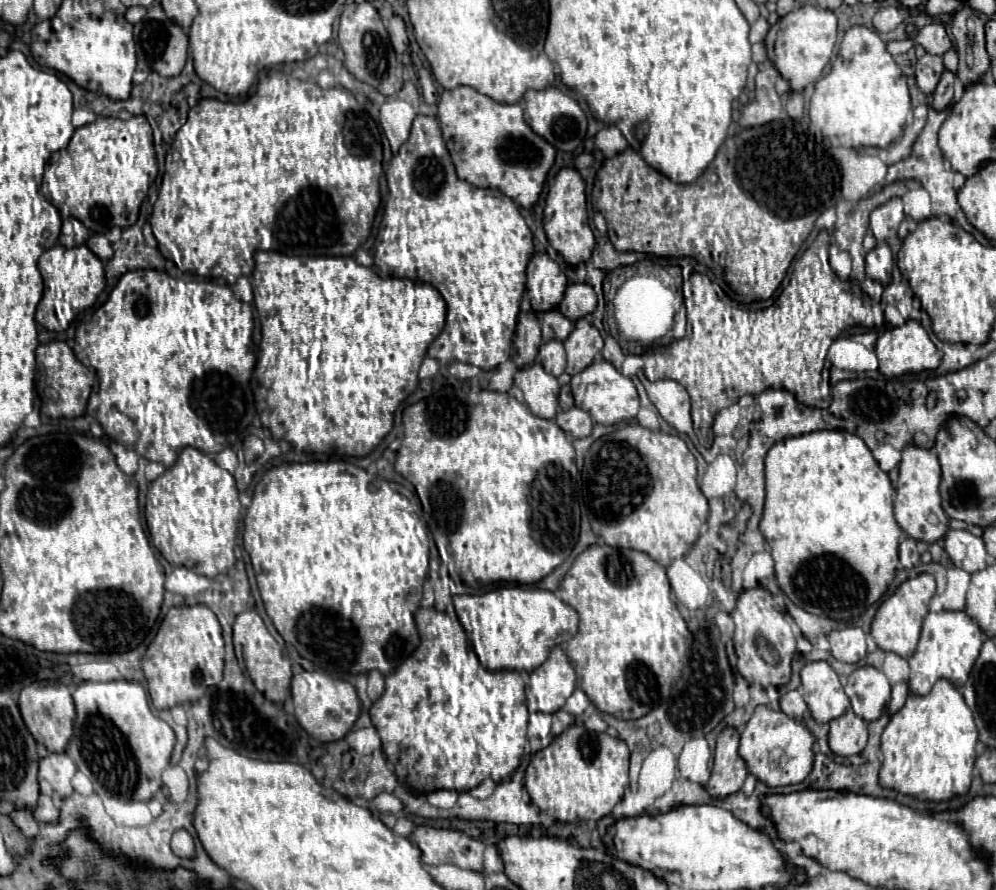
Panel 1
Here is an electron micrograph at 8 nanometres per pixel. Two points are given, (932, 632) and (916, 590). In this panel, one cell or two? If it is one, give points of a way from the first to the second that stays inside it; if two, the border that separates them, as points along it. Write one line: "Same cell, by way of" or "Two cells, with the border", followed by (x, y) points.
Two cells, with the border (906, 658), (909, 658), (915, 652), (915, 649), (917, 648), (921, 636), (923, 621), (925, 620), (925, 617), (928, 615), (928, 612), (932, 610)

